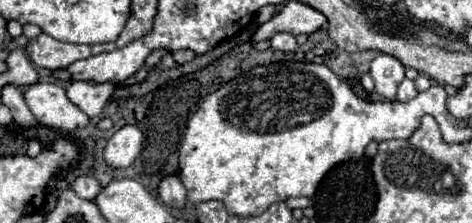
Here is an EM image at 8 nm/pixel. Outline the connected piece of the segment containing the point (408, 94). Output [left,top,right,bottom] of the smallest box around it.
[398,79,416,101]

